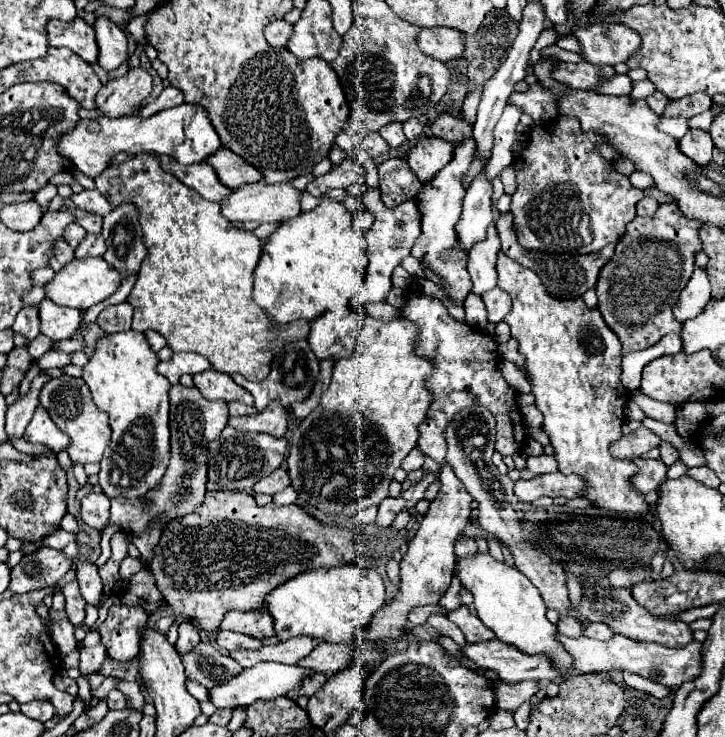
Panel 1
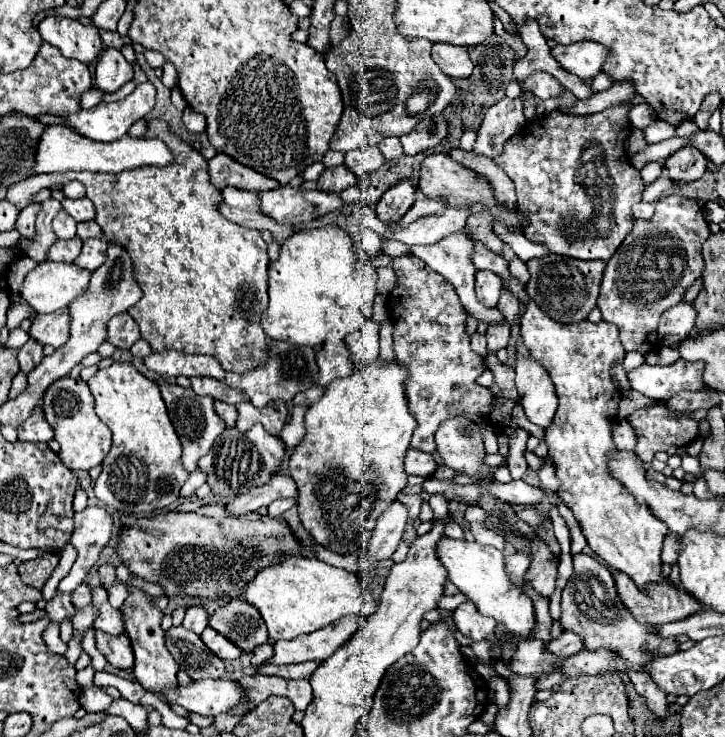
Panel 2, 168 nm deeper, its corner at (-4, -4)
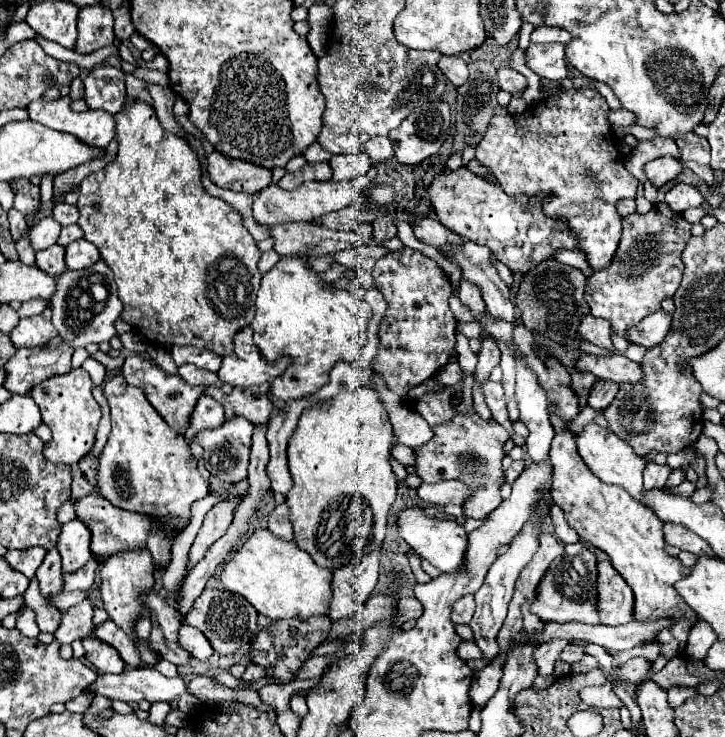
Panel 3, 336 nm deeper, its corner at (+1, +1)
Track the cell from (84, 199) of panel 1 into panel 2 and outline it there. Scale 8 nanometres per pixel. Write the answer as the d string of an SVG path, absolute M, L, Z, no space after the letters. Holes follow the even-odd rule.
M65 197L61 201L61 205L75 221L91 221L91 219L95 219L95 205L87 197L83 197L83 199Z

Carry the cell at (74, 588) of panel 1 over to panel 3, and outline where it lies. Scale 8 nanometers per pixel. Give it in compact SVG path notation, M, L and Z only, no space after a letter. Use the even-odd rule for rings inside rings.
M92 556L90 562L86 562L86 566L82 566L78 572L64 574L64 588L66 590L88 590L94 584L96 568L98 568L98 560Z

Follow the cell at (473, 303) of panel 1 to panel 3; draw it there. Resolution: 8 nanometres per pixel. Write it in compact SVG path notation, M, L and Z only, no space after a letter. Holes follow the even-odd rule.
M460 322L460 324L456 326L456 332L464 334L466 338L480 338L480 328L478 328L478 324L474 324L474 322Z

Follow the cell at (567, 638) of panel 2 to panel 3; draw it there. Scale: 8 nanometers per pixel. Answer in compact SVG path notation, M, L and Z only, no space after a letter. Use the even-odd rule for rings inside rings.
M550 640L542 644L538 650L534 650L534 662L538 662L538 674L540 676L550 676L554 672L554 662L560 656L560 652L566 648L568 642L564 640Z

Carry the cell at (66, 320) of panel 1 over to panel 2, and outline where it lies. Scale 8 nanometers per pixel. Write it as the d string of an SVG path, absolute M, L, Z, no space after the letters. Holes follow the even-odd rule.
M67 309L55 311L55 313L47 313L47 315L39 313L33 319L29 335L35 337L39 343L51 345L51 347L57 349L63 343L67 343L67 327L69 327Z

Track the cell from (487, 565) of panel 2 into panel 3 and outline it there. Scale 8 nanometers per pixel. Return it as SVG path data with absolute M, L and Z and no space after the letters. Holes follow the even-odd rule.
M420 506L404 508L396 514L396 526L400 532L400 538L424 560L428 560L432 566L436 566L442 572L454 572L462 568L464 554L466 554L466 530L456 520L442 520L436 516L428 516Z

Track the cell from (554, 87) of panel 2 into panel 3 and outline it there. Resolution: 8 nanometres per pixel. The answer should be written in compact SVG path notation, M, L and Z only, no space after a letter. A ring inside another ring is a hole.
M504 66L498 70L498 88L508 94L520 94L526 88L526 78L510 66Z

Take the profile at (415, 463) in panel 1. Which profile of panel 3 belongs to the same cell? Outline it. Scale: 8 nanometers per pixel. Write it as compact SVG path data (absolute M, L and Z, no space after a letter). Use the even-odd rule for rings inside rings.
M394 444L392 456L394 456L402 466L414 464L414 450L412 450L412 448L406 448L406 446L402 446L402 444Z

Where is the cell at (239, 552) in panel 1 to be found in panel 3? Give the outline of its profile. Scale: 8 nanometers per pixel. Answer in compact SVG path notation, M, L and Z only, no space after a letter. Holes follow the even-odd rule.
M86 494L86 496L78 498L74 502L74 512L76 512L76 518L82 518L86 522L86 526L90 526L90 550L98 558L104 558L104 556L110 556L110 554L122 552L122 550L146 548L146 538L148 538L150 530L164 526L162 522L152 520L150 516L116 508L110 502L106 502L106 498L100 494Z

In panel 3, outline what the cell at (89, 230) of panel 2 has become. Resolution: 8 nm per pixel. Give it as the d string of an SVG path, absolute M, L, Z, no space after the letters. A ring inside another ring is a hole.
M72 224L72 226L62 228L62 232L60 232L56 244L60 244L60 246L68 246L70 242L74 242L74 240L78 240L78 238L82 238L82 230L80 230L78 224Z

